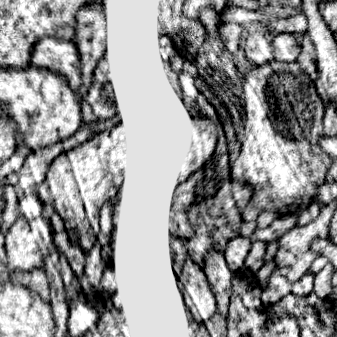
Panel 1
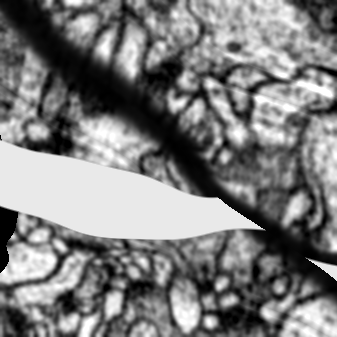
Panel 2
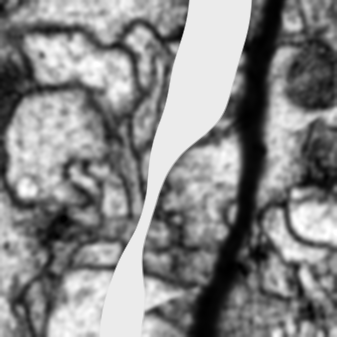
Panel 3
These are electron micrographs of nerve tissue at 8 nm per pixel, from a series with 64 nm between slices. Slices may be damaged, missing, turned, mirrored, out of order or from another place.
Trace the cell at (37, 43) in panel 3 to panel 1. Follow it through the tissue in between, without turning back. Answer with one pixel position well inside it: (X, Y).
(41, 104)

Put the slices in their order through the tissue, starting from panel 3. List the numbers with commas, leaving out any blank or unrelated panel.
3, 2, 1

